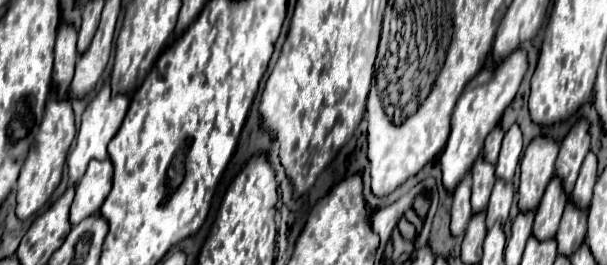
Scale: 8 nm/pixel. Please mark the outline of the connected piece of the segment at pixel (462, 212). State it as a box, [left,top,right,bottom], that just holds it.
[450,173,472,235]

